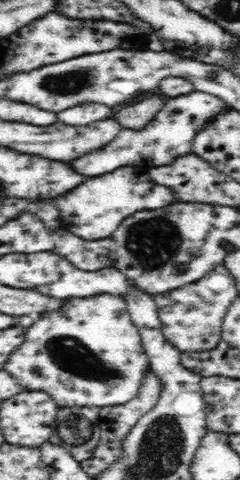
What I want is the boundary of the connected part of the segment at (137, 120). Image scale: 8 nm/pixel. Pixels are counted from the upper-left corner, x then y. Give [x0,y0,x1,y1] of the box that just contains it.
[113,95,163,131]

